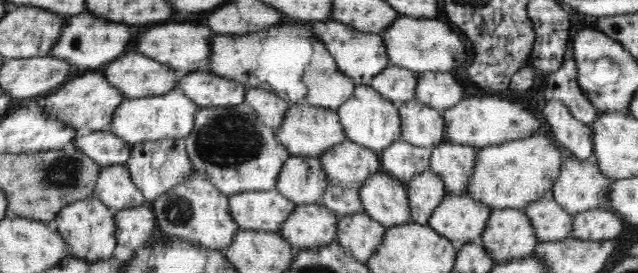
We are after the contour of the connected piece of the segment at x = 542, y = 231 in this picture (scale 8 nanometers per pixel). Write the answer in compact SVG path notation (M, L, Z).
M546 197L530 203L525 209L538 243L557 242L571 236L573 217L554 199Z

